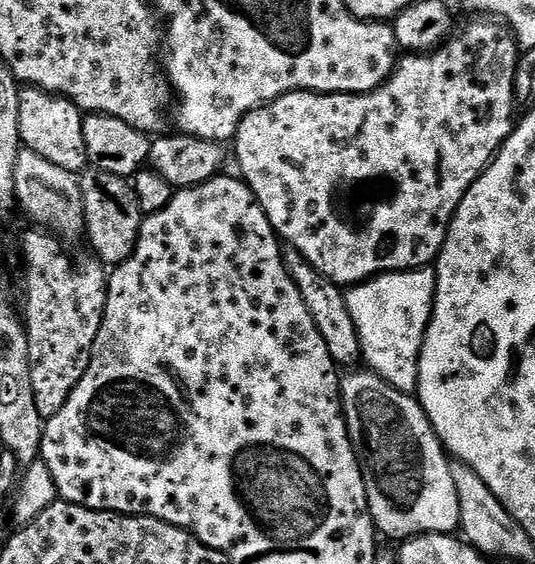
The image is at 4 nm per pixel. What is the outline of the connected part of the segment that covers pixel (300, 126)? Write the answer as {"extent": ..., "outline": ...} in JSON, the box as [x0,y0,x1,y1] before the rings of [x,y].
{"extent":[231,20,519,288],"outline":[[[473,20],[470,26],[465,26],[456,31],[450,37],[449,41],[444,42],[438,50],[434,50],[428,54],[410,53],[408,56],[402,57],[398,61],[397,69],[393,75],[385,82],[378,90],[372,90],[369,94],[312,94],[310,90],[297,90],[293,94],[284,94],[281,98],[276,98],[274,102],[269,102],[266,106],[260,106],[257,110],[251,110],[242,118],[241,123],[237,126],[237,131],[231,143],[233,154],[237,157],[237,166],[240,177],[243,179],[246,186],[249,187],[251,193],[257,197],[257,203],[263,208],[263,212],[267,216],[267,220],[273,226],[273,230],[278,236],[278,239],[285,246],[294,246],[299,252],[303,252],[303,256],[307,256],[307,260],[319,272],[323,272],[323,276],[327,276],[333,283],[342,288],[356,286],[359,282],[366,282],[369,278],[376,278],[379,274],[388,274],[390,272],[400,272],[402,270],[420,270],[428,267],[430,264],[436,263],[437,255],[440,254],[445,237],[449,231],[451,220],[455,216],[455,212],[459,208],[459,204],[463,200],[463,196],[471,188],[471,184],[475,184],[475,180],[481,175],[489,163],[497,156],[497,151],[504,146],[509,135],[515,129],[515,117],[513,118],[513,110],[515,111],[515,103],[513,100],[513,73],[517,67],[519,57],[519,47],[517,39],[513,37],[513,31],[508,26],[497,20]]]}

